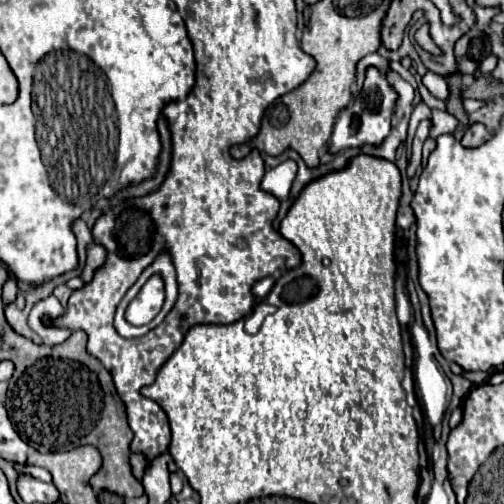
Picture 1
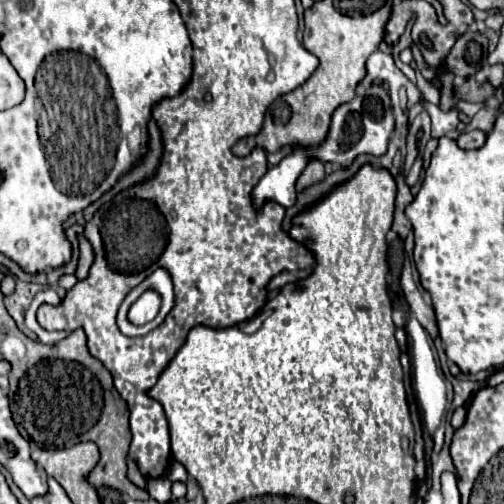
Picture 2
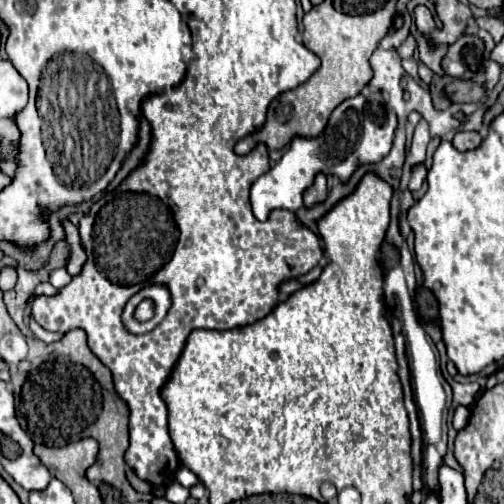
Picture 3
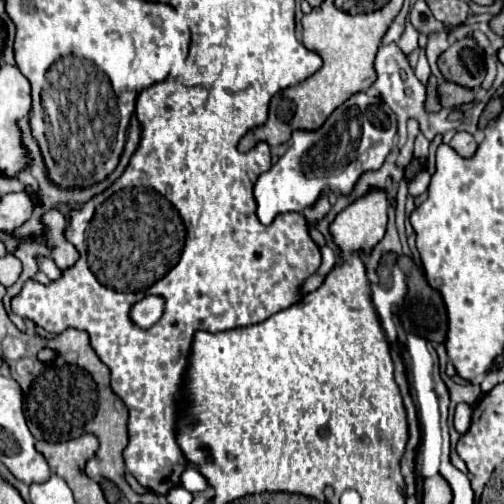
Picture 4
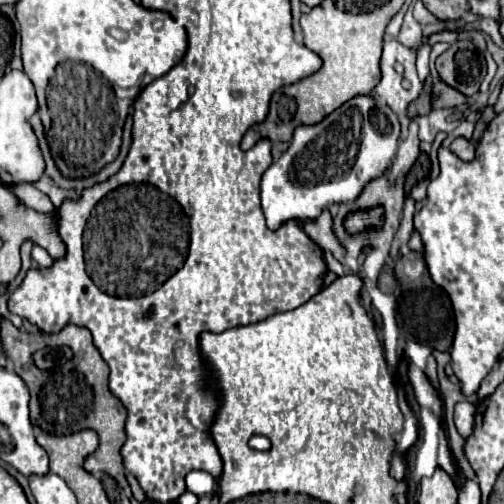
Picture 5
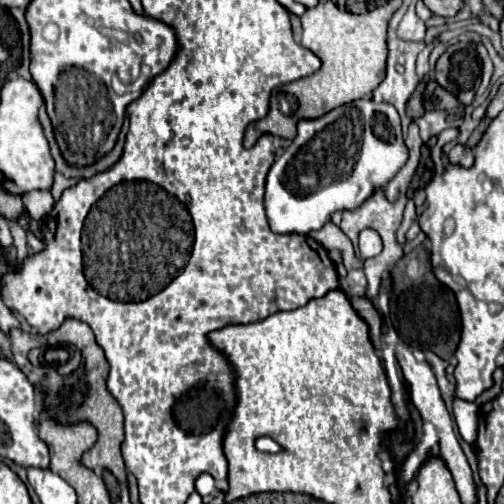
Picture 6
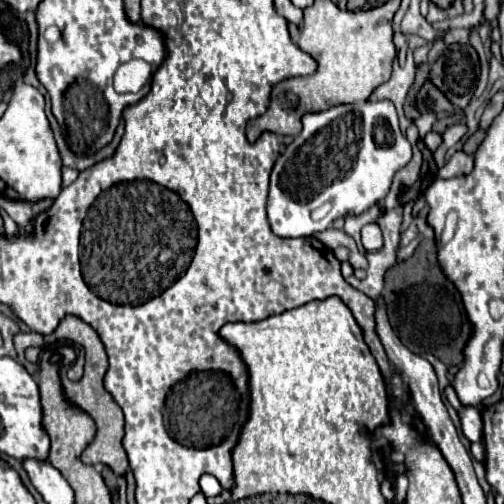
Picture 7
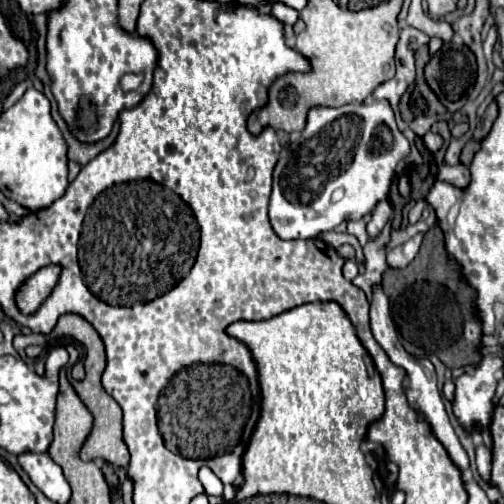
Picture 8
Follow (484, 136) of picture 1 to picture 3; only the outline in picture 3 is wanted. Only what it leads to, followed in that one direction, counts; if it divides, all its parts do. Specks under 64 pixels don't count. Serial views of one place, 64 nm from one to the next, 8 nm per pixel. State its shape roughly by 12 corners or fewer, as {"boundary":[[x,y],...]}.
{"boundary":[[456,132],[452,146],[468,152],[480,146],[478,132]]}

